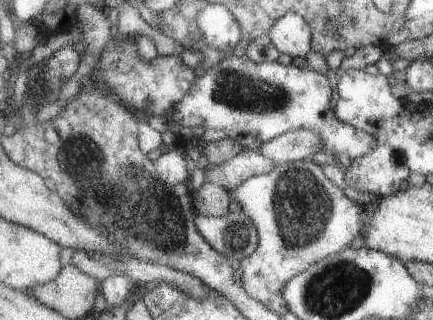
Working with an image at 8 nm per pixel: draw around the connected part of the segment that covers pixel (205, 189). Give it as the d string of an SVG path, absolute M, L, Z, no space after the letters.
M206 181L202 187L194 191L196 208L200 215L227 215L233 198L224 186Z

